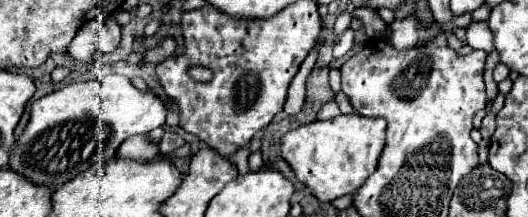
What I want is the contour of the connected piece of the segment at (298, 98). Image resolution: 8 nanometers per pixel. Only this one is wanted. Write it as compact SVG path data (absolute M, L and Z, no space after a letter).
M314 48L300 65L297 74L293 78L283 107L287 116L297 114L302 109L305 102L306 80L314 67L317 57L318 51Z

